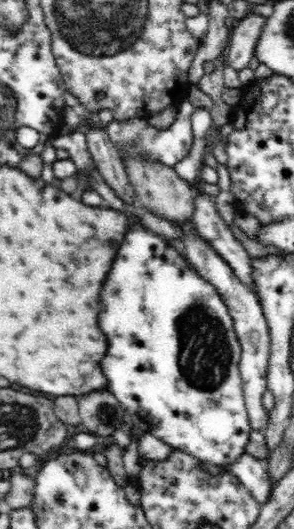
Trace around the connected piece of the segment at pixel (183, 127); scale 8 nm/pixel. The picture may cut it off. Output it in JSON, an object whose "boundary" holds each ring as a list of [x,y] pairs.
{"boundary":[[[182,98],[176,108],[175,119],[167,128],[154,127],[145,116],[130,116],[126,120],[112,120],[103,126],[103,131],[110,138],[110,141],[114,143],[114,146],[118,148],[119,155],[124,163],[128,159],[141,157],[145,161],[153,161],[153,163],[174,167],[176,163],[182,161],[188,155],[189,149],[194,143],[190,122],[190,117],[192,117],[192,112],[195,108],[194,105],[188,99]]]}

